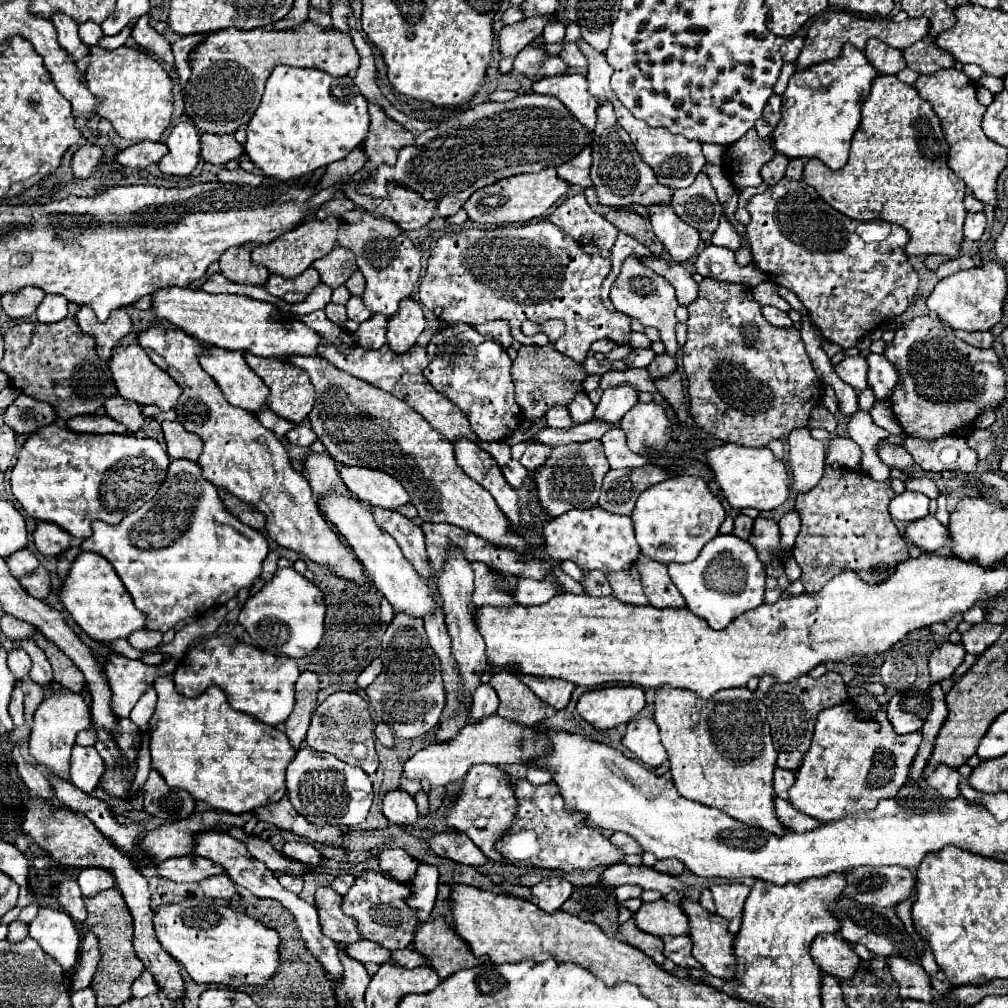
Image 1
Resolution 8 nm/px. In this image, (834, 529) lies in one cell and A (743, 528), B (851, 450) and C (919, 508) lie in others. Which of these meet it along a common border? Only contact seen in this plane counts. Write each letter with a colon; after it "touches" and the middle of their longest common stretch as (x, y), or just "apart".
A: apart
B: touches (848, 468)
C: touches (888, 509)

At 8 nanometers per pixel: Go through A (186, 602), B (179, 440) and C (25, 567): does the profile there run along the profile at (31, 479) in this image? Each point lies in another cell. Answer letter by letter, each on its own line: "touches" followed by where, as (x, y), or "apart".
A: touches (129, 512)
B: touches (167, 452)
C: apart

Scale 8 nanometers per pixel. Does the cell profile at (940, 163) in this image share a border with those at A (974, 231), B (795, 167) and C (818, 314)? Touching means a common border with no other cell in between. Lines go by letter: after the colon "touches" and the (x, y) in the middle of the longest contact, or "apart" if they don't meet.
A: touches (963, 226)
B: touches (803, 168)
C: touches (858, 220)

